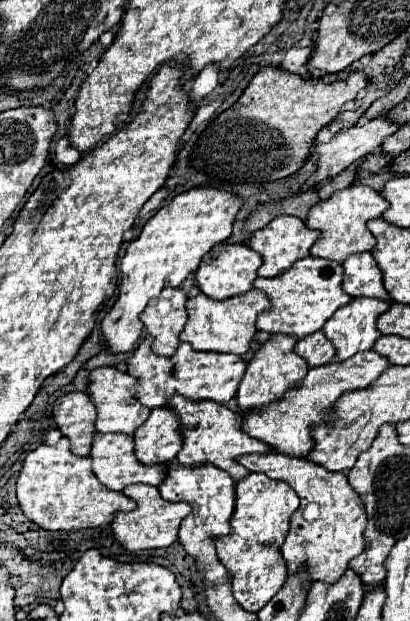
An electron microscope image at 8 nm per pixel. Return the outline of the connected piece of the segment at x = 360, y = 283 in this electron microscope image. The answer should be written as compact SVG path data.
M369 251L355 253L347 257L341 265L343 265L343 291L347 295L389 299L381 281L381 269L377 267Z

